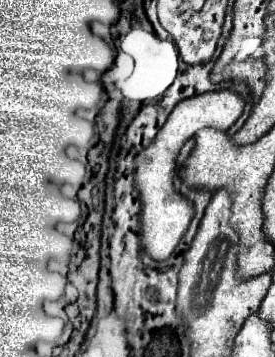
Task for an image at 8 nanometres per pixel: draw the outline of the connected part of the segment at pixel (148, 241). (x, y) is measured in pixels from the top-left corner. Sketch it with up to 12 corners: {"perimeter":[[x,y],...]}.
{"perimeter":[[233,89],[177,103],[137,155],[145,251],[167,259],[195,207],[173,187],[181,147],[203,127],[231,127]]}

